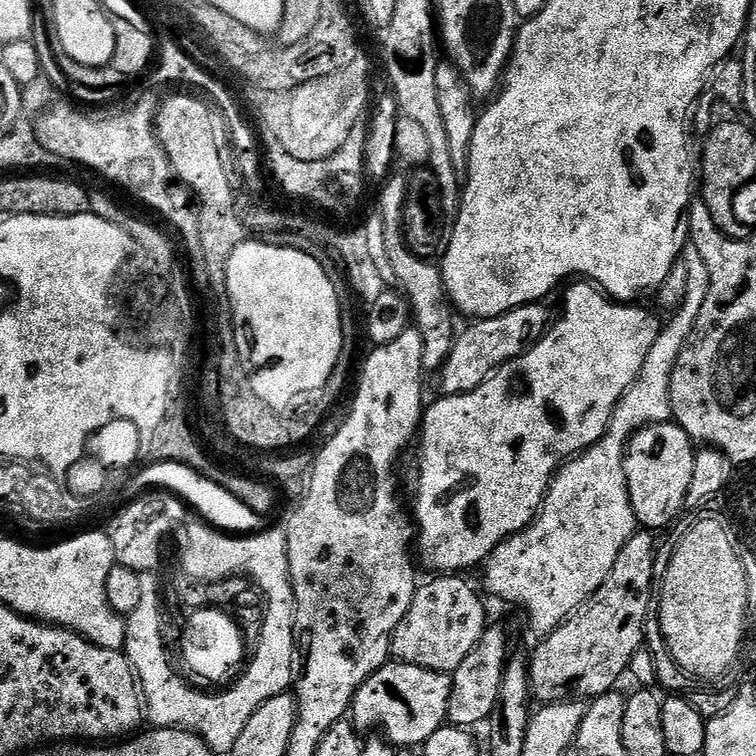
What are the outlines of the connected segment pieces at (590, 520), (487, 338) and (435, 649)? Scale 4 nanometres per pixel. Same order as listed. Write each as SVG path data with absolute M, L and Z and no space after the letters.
M685 243L682 258L687 267L685 300L661 327L646 362L636 381L626 390L608 423L606 434L594 446L572 457L555 476L544 496L544 505L536 513L532 525L503 540L482 565L483 591L501 596L508 604L517 604L528 615L528 628L537 641L544 640L591 598L606 581L618 554L638 531L634 506L626 482L624 456L635 432L652 424L672 420L670 376L674 362L698 322L706 290L710 290L710 274L702 262L701 245Z
M540 302L527 304L501 316L492 316L489 320L469 323L472 325L455 337L449 356L438 372L441 393L444 396L462 396L466 392L474 391L478 386L482 386L482 382L486 382L496 369L532 347L544 335L550 323L550 315L548 316L544 306Z
M440 574L429 584L421 583L417 587L406 618L402 618L392 635L391 655L399 663L451 674L466 662L466 654L470 654L482 638L486 621L481 593L476 593L464 578L460 574Z

